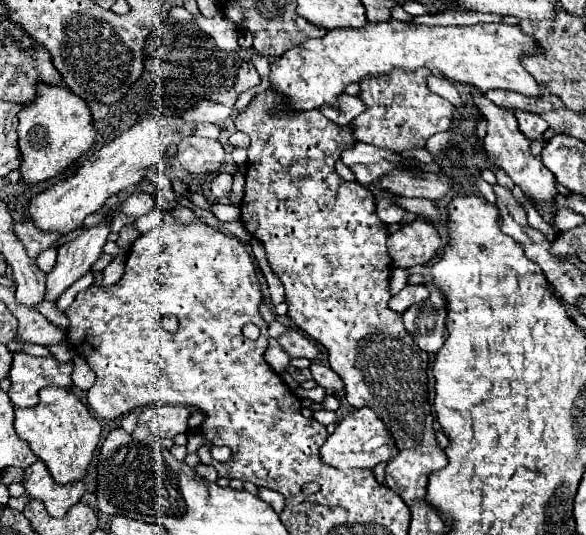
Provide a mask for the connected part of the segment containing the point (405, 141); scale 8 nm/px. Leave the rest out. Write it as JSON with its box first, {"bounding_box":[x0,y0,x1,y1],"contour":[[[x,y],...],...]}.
{"bounding_box":[351,69,453,151],"contour":[[[393,69],[387,75],[363,77],[363,81],[359,81],[361,91],[357,97],[365,103],[367,109],[351,121],[353,139],[391,151],[403,151],[413,147],[425,147],[425,141],[431,135],[439,131],[449,131],[453,119],[453,105],[447,99],[429,91],[425,81],[429,73],[429,69]]]}

